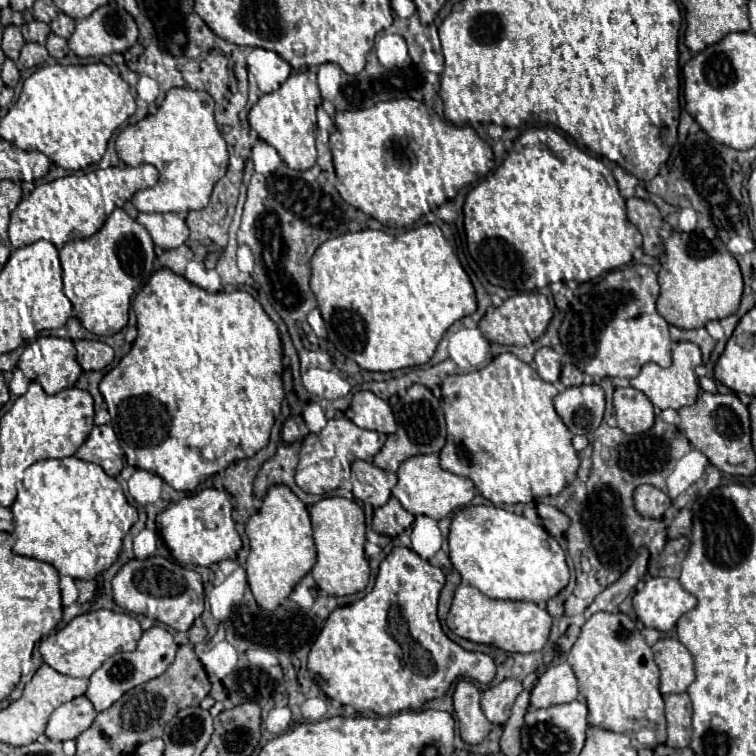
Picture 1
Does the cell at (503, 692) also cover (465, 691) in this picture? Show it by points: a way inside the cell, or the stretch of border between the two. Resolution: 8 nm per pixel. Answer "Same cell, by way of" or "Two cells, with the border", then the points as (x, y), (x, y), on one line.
Two cells, with the border (481, 689), (481, 708), (484, 712), (484, 715), (486, 716), (486, 719), (488, 719), (488, 721), (492, 723), (493, 726)

